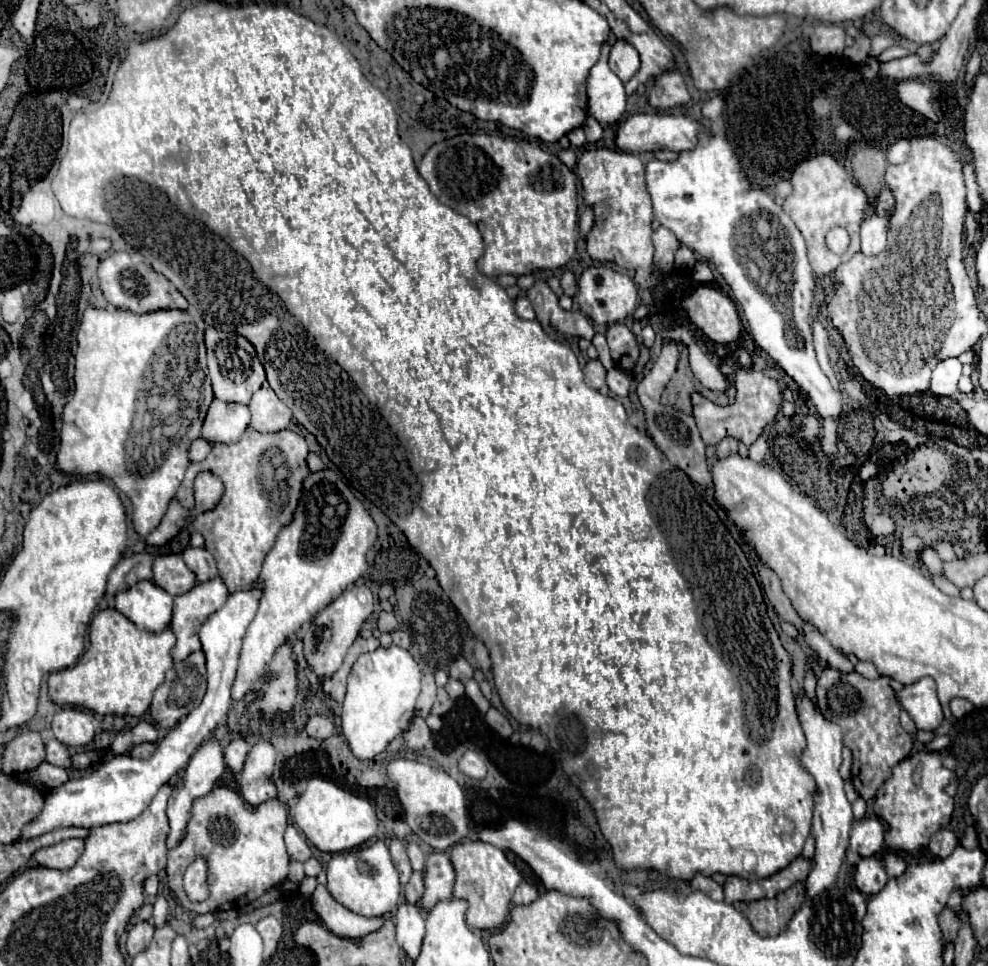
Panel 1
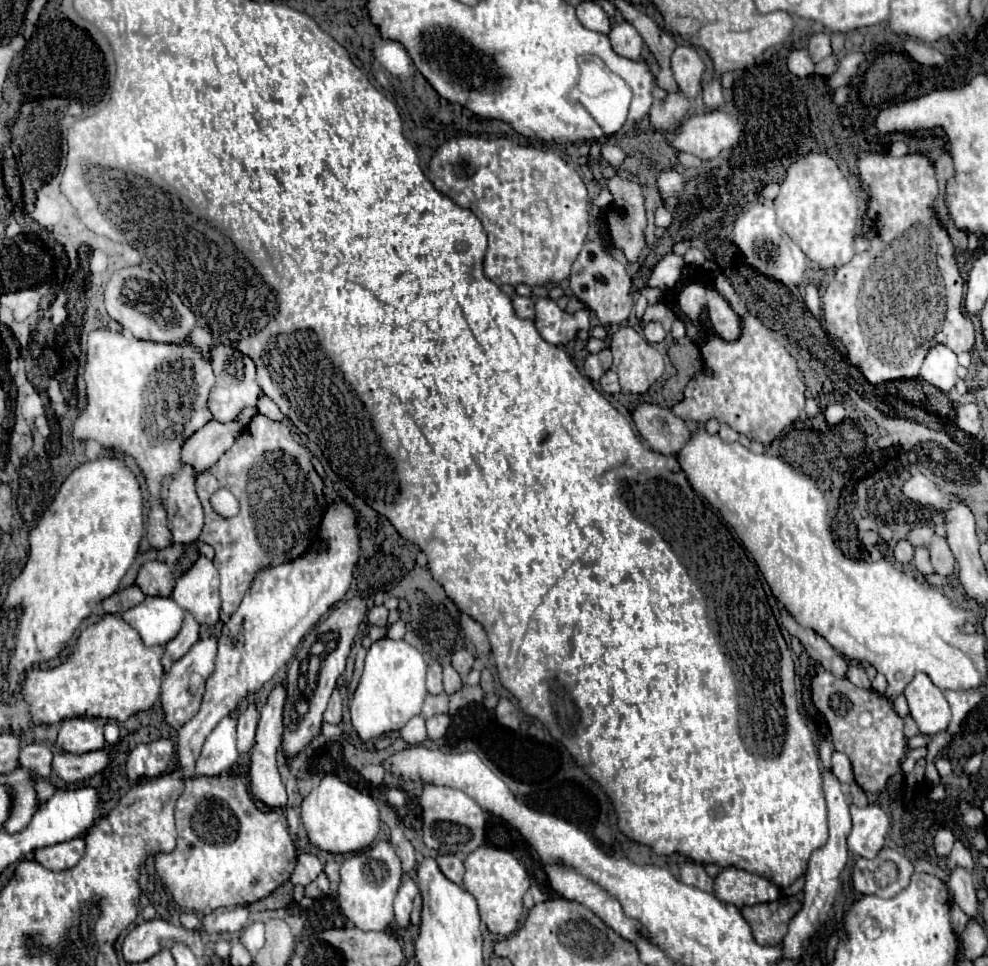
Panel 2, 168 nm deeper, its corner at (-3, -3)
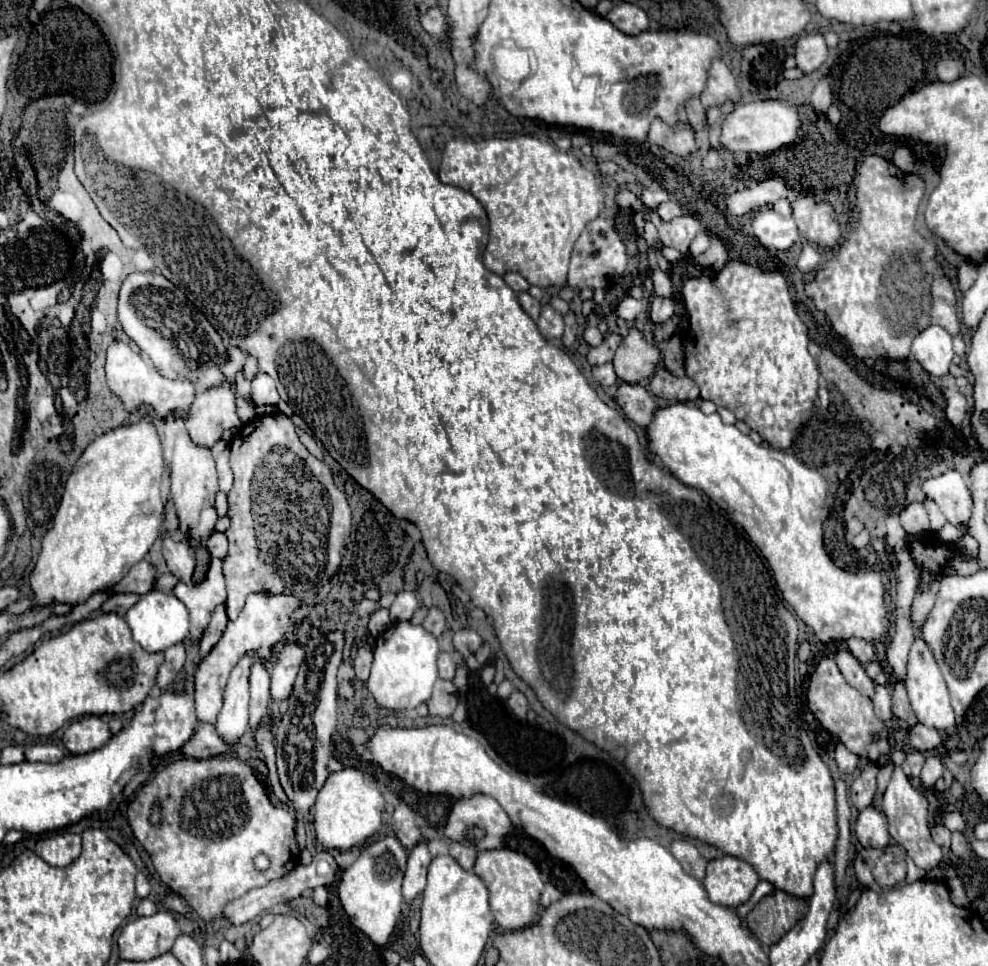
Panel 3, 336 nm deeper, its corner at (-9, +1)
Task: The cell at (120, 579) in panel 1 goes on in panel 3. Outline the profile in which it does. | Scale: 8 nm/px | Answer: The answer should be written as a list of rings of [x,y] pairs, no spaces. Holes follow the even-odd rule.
[[[114,594],[112,598],[108,598],[102,604],[104,612],[116,612],[118,616],[124,616],[128,612],[130,606],[134,606],[138,602],[138,594]]]

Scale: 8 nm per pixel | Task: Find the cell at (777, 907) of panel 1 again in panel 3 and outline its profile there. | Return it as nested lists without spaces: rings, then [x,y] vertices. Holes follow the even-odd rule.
[[[782,890],[764,896],[746,916],[748,928],[760,940],[762,946],[776,944],[804,914],[808,912],[808,900],[790,896]]]

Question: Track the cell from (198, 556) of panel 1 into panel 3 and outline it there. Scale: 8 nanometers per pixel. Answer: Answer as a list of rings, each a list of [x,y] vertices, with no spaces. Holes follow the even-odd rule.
[[[212,558],[204,582],[194,584],[194,586],[178,582],[172,592],[174,592],[174,596],[178,596],[188,606],[188,612],[190,612],[190,618],[192,618],[190,634],[196,640],[206,630],[214,610],[220,604],[226,602],[222,560],[220,558]]]

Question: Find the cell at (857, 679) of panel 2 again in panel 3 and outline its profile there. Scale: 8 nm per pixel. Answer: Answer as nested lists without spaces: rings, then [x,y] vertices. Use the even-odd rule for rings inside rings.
[[[874,682],[874,696],[872,696],[872,702],[874,702],[874,710],[876,710],[876,716],[880,720],[890,720],[892,718],[892,710],[890,710],[890,692],[886,690],[886,686],[880,686]]]

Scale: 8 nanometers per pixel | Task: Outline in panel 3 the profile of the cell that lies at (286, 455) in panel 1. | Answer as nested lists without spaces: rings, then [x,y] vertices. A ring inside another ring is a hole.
[[[264,414],[238,428],[230,444],[230,468],[234,474],[234,488],[228,492],[230,548],[224,558],[228,618],[236,620],[246,596],[260,590],[296,594],[304,604],[314,604],[324,584],[338,572],[340,550],[350,542],[350,506],[336,488],[330,468],[306,450],[286,414]]]

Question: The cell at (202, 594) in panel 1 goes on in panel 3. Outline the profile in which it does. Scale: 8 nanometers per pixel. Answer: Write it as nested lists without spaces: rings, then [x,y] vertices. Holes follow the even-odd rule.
[[[176,644],[176,646],[170,646],[166,652],[166,662],[160,666],[158,670],[158,678],[156,678],[156,684],[164,690],[168,684],[172,684],[174,676],[182,670],[184,666],[184,660],[186,660],[186,648],[184,644]]]

